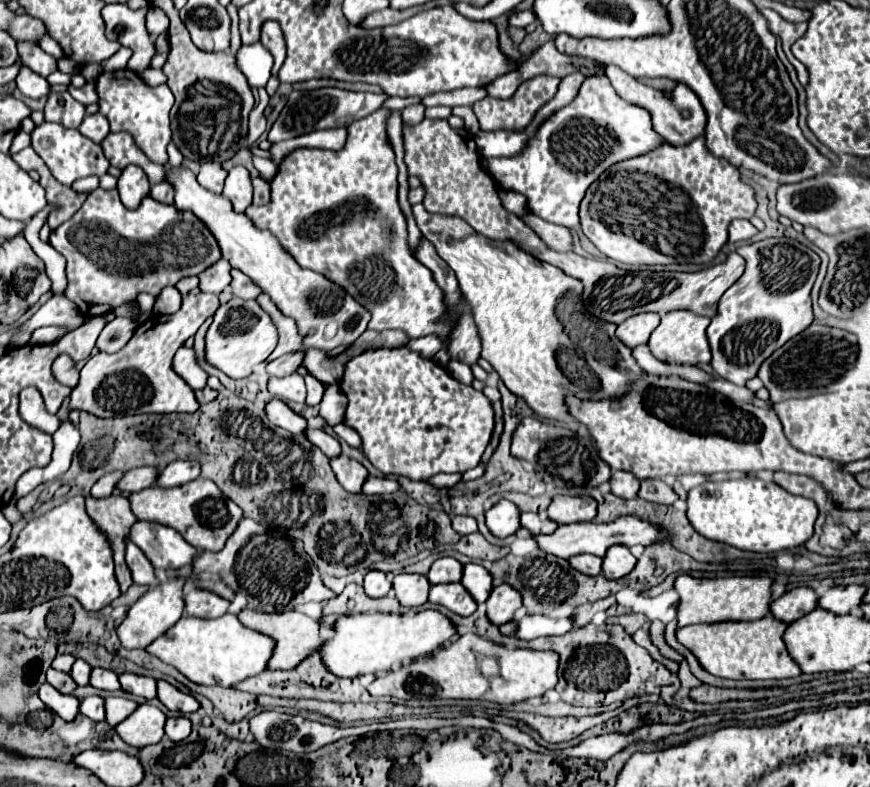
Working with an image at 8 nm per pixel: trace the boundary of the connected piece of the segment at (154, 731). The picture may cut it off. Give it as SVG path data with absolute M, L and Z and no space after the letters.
M144 703L130 717L126 717L116 731L128 745L142 749L158 743L164 737L164 723L166 715L158 707Z

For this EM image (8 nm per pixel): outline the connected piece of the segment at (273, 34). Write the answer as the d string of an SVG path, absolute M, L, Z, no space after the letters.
M266 21L262 25L262 31L260 31L260 43L272 53L272 57L274 57L272 73L276 75L278 69L282 67L282 63L284 63L284 57L286 57L286 45L284 45L284 37L282 37L280 25L272 23L272 21Z

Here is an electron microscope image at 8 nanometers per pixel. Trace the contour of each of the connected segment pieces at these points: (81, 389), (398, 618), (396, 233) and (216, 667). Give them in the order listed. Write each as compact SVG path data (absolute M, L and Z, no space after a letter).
M188 293L182 301L182 307L172 315L152 315L144 323L140 323L132 335L132 339L118 351L118 353L96 353L88 359L88 363L80 371L80 381L70 393L70 409L90 411L98 417L116 417L116 415L130 415L130 413L194 413L200 405L194 397L194 391L172 371L172 357L184 345L188 337L194 337L200 325L216 313L220 301L216 295L210 293Z
M426 609L416 615L394 615L394 613L364 613L340 617L334 627L336 635L328 639L320 655L326 667L338 677L358 677L364 673L384 673L398 669L410 659L420 655L432 655L444 647L444 643L456 635L456 625L450 623L440 611Z
M378 109L368 117L354 121L348 127L348 139L340 151L316 147L294 149L278 165L278 173L270 183L270 203L262 207L250 205L244 213L258 229L270 231L298 265L326 275L366 307L372 315L368 329L400 329L412 339L436 335L448 345L458 315L446 303L444 291L438 287L432 271L412 255L408 245L406 219L398 205L398 167L386 133L390 115L392 109Z
M226 613L218 619L182 617L168 633L148 645L146 651L160 657L164 663L176 667L182 675L186 675L198 685L234 687L236 683L266 671L268 661L274 655L274 647L276 641L272 637L244 627L238 615Z

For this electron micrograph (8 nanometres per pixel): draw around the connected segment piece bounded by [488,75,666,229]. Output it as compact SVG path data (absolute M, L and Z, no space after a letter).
M594 75L584 79L578 97L570 105L542 123L536 137L518 157L494 157L488 159L488 167L502 189L514 189L528 199L534 215L568 229L578 229L580 201L590 183L610 165L644 155L662 143L666 139L654 131L650 113L618 97L606 75Z

